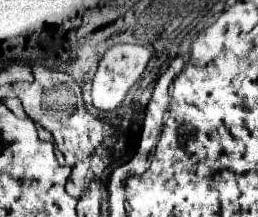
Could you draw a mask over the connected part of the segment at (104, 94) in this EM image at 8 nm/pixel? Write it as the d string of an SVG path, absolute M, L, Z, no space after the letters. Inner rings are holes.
M136 44L112 46L100 60L92 82L92 102L98 110L114 110L142 76L152 52Z

